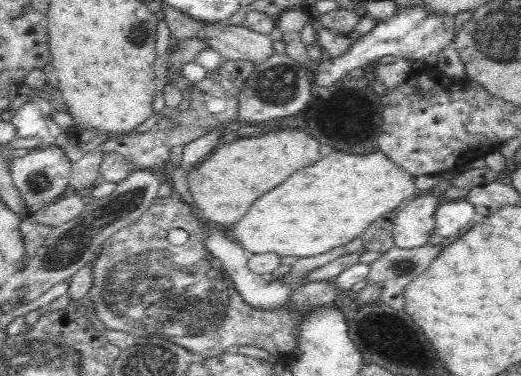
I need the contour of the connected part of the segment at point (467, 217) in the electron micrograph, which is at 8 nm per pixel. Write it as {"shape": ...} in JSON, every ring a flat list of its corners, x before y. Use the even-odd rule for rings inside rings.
{"shape":[[467,199,443,201,435,211,434,233,441,237,461,236,469,231,480,217,481,214,475,211,475,204]]}

